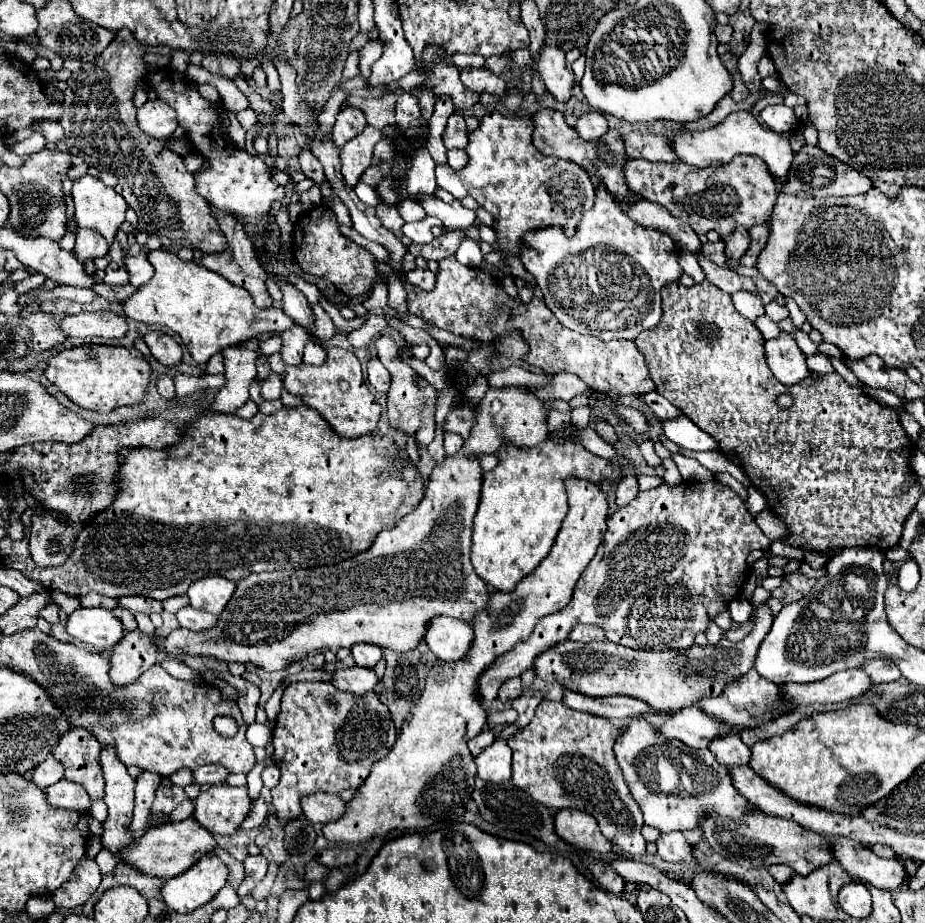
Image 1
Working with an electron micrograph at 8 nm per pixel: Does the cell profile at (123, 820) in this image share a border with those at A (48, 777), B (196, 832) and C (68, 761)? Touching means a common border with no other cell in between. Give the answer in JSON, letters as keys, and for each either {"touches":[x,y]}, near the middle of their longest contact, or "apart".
{"A":"apart","B":{"touches":[127,846]},"C":{"touches":[102,773]}}

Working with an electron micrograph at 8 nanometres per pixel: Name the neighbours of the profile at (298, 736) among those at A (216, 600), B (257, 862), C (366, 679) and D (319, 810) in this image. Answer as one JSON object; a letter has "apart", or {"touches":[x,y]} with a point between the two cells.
{"A":"apart","B":"apart","C":{"touches":[344,690]},"D":{"touches":[312,794]}}

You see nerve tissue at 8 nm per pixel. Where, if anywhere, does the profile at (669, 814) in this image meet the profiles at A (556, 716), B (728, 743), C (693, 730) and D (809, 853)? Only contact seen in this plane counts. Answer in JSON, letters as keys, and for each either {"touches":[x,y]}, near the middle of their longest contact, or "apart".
{"A":{"touches":[625,781]},"B":{"touches":[715,759]},"C":{"touches":[678,741]},"D":{"touches":[721,815]}}

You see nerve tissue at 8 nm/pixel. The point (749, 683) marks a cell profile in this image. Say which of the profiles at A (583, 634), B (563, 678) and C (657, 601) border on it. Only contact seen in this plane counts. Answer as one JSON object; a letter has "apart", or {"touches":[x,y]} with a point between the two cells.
{"A":"apart","B":{"touches":[722,688]},"C":"apart"}

